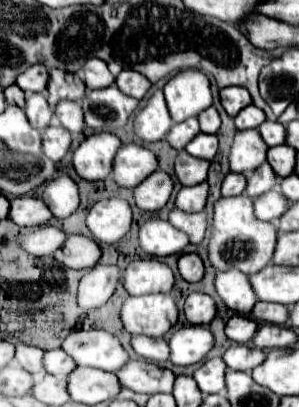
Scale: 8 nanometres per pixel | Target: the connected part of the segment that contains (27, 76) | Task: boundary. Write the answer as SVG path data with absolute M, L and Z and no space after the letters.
M42 64L30 66L28 70L24 70L16 84L24 90L24 92L44 92L46 90L46 80L48 80L48 68Z

